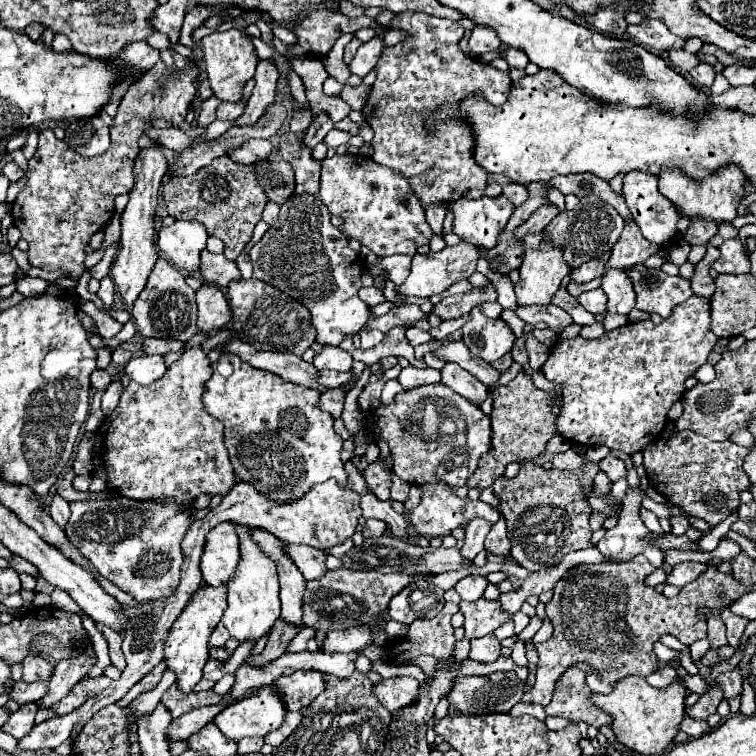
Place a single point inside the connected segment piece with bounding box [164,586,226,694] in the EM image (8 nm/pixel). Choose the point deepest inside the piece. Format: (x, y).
(186, 649)

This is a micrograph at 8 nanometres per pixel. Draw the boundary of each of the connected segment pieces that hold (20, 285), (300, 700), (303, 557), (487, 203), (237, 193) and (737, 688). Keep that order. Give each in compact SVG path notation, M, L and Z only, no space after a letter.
M24 276L16 282L16 290L22 294L22 296L40 296L42 292L46 292L50 284L42 278L32 278L32 276Z
M298 670L290 676L278 678L272 686L282 694L286 710L302 710L324 690L324 680L316 670Z
M288 546L288 556L292 562L300 568L306 580L320 578L326 572L326 554L322 550L316 550L312 546Z
M462 196L450 202L448 208L454 214L452 232L462 240L482 246L486 250L490 246L496 246L500 232L504 230L508 218L514 212L514 204L504 196L484 196L478 200Z
M220 156L216 158L210 166L198 170L192 176L172 176L168 178L168 182L164 182L162 192L168 196L168 214L176 220L196 220L200 224L206 226L210 236L216 236L224 242L224 256L228 260L236 260L238 254L246 248L246 244L252 238L254 226L262 220L262 210L268 202L264 188L258 184L254 168L252 166L244 166L244 164L236 164L232 162L228 156Z
M734 668L734 670L730 670L730 672L720 674L720 676L716 678L716 682L722 686L726 700L742 692L742 674L740 674L740 670L738 670L738 668Z

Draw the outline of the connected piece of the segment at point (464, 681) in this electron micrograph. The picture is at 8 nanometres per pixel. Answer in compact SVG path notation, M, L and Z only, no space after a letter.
M494 672L488 676L458 676L448 702L462 714L510 712L522 700L524 682L516 672Z

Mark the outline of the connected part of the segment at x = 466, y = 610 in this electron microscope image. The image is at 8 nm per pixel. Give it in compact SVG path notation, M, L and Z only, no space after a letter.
M484 598L476 602L460 602L460 612L464 614L464 630L466 638L482 638L492 634L498 626L502 626L510 614L500 608L500 602L488 602Z

